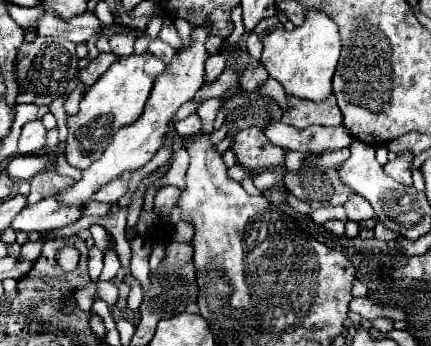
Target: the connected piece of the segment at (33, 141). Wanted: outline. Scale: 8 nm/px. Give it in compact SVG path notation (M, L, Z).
M33 120L33 122L27 122L21 130L21 136L19 136L19 154L25 156L25 154L39 154L43 148L45 148L45 136L47 136L47 130L43 126L41 120Z

